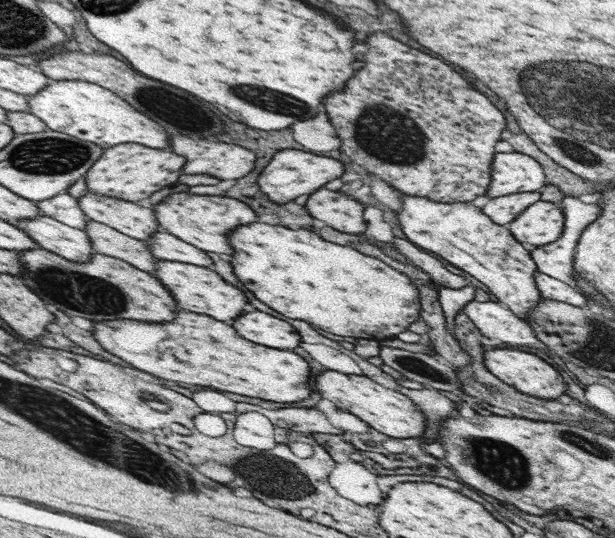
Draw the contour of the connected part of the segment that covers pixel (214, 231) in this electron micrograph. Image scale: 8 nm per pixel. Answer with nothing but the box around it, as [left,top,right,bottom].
[153,193,257,253]

